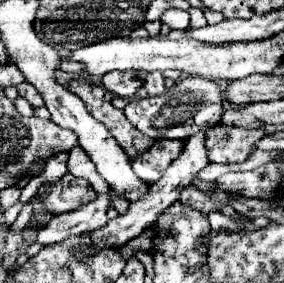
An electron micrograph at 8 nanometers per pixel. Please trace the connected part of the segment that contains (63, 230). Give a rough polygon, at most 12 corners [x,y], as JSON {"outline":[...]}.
{"outline":[[109,196],[53,216],[37,228],[47,246],[103,228]]}

